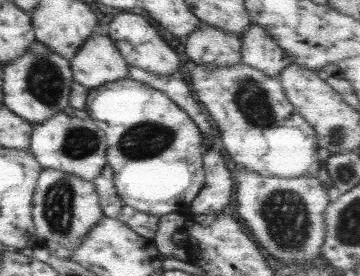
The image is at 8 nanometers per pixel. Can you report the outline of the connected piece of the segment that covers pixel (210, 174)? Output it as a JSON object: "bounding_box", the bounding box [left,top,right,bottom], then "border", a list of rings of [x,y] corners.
{"bounding_box":[190,143,232,216],"border":[[[214,143],[205,149],[202,159],[205,171],[204,187],[191,201],[190,211],[197,216],[220,214],[232,197],[232,172],[226,166],[222,153],[214,149]]]}

